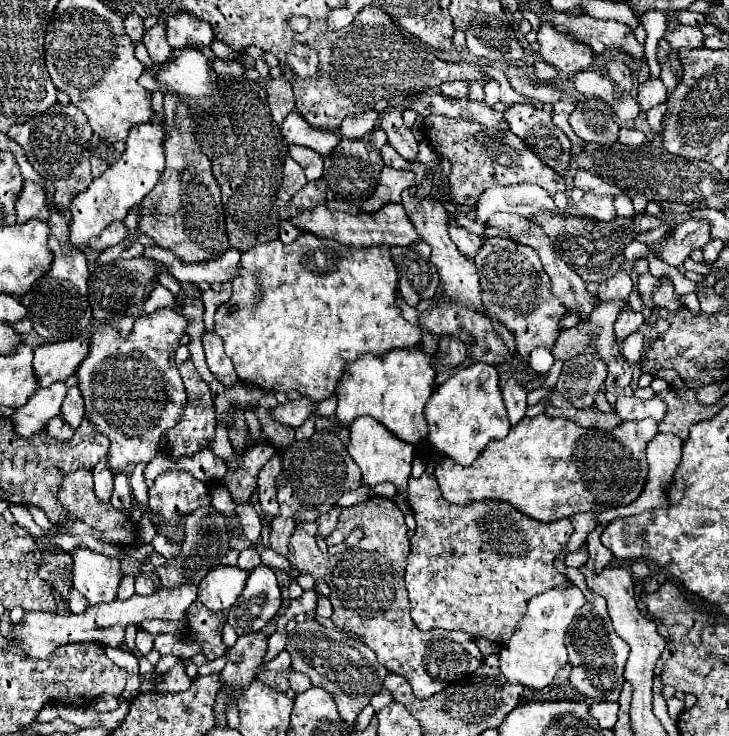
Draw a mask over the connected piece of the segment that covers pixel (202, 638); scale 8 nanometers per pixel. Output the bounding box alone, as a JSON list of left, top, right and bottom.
[187,600,227,660]

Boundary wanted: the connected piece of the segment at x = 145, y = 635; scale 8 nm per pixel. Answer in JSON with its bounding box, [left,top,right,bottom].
[135,629,154,656]

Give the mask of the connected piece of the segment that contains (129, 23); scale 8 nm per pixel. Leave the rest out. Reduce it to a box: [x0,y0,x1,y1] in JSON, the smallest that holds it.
[125,14,143,44]

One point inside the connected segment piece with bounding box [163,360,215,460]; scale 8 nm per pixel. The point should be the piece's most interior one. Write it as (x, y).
(197, 425)

